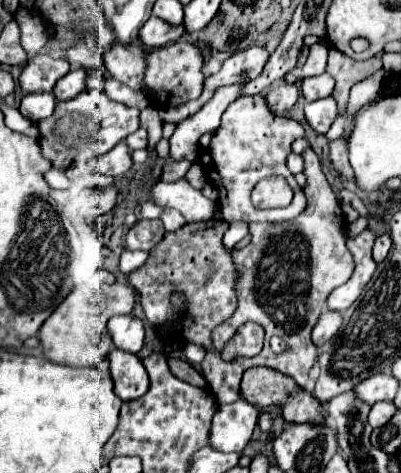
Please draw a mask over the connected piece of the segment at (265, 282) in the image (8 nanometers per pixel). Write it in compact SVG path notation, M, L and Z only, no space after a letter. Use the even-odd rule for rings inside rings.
M305 149L303 151L303 161L305 161L303 173L307 177L307 183L303 187L305 197L307 197L305 211L297 219L285 221L285 223L249 223L251 243L247 247L243 247L241 251L233 251L233 255L231 255L233 263L237 267L237 275L239 275L237 283L235 283L239 305L237 305L237 311L225 323L221 323L219 327L213 329L213 335L211 335L213 347L211 347L211 351L205 353L205 359L201 363L203 377L207 379L213 395L217 397L217 401L221 405L241 399L241 389L239 389L241 387L241 375L249 367L263 365L263 367L277 369L277 371L293 377L295 381L307 381L307 373L313 367L313 363L317 361L317 347L311 343L311 329L315 327L329 293L335 287L343 285L355 269L353 255L345 245L345 241L347 241L345 239L345 217L343 217L339 201L335 199L335 193L331 191L325 175L321 171L319 157L315 155L313 149ZM247 321L255 321L255 323L263 325L263 329L265 329L263 351L257 357L241 357L241 359L233 359L233 361L223 361L221 359L223 345L235 335L237 327L241 327ZM271 335L279 335L287 343L287 349L283 353L273 353L271 351L271 347L269 347L269 337Z

